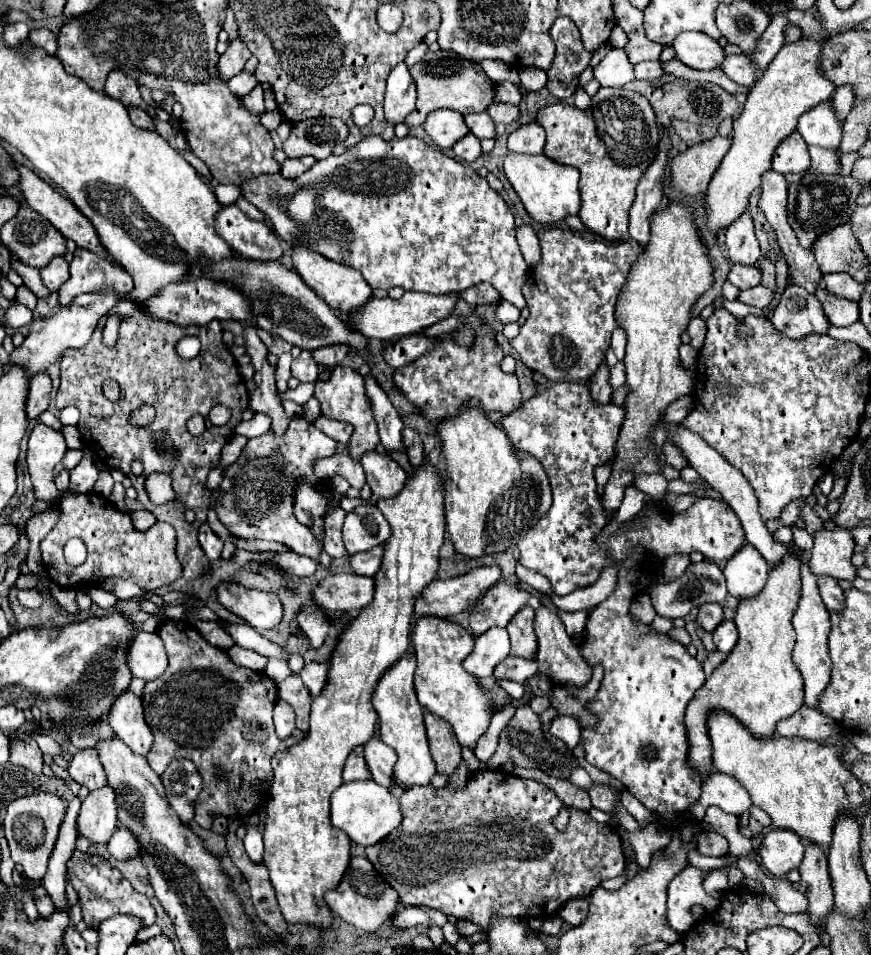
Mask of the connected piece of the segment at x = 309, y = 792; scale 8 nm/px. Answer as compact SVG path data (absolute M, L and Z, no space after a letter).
M424 462L414 476L408 478L402 492L394 498L380 500L376 504L384 518L392 528L392 536L384 542L384 558L376 580L376 594L374 600L348 624L348 628L340 634L336 650L330 658L330 672L328 672L328 688L316 698L312 698L312 714L310 714L310 730L300 744L290 746L284 752L278 752L272 758L274 768L274 782L268 792L266 802L266 828L264 828L264 864L270 872L272 886L276 888L276 898L280 904L280 912L286 922L290 924L308 924L316 928L328 930L334 922L334 914L324 902L324 892L330 892L340 884L348 864L350 864L350 840L344 830L334 828L330 822L330 796L332 792L342 786L342 768L348 754L356 748L366 744L374 736L374 726L378 720L376 710L372 708L372 692L382 678L382 674L398 662L408 646L410 646L410 622L414 614L414 600L420 596L422 588L426 588L438 570L438 552L444 542L444 492L442 492L442 476L440 470Z

